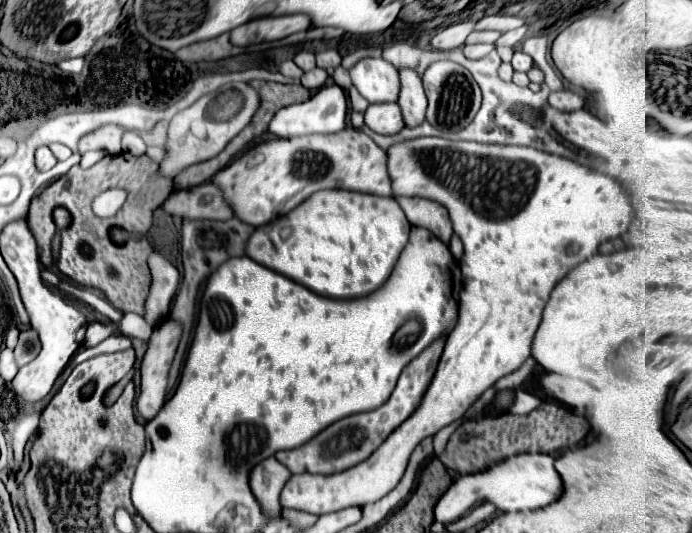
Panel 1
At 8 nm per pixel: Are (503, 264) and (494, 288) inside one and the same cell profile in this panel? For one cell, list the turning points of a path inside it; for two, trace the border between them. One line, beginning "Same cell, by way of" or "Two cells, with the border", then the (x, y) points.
Same cell, by way of (497, 276)

